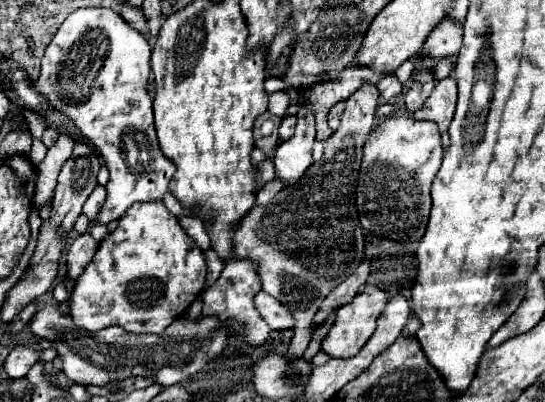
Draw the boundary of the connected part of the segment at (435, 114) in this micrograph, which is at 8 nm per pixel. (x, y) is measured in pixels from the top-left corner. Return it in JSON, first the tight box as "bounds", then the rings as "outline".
{"bounds":[415,77,457,147],"outline":[[[447,77],[435,85],[431,95],[425,99],[421,109],[415,111],[415,119],[427,119],[435,121],[439,125],[439,131],[443,135],[443,147],[449,145],[449,125],[453,121],[457,105],[457,81],[453,77]]]}

